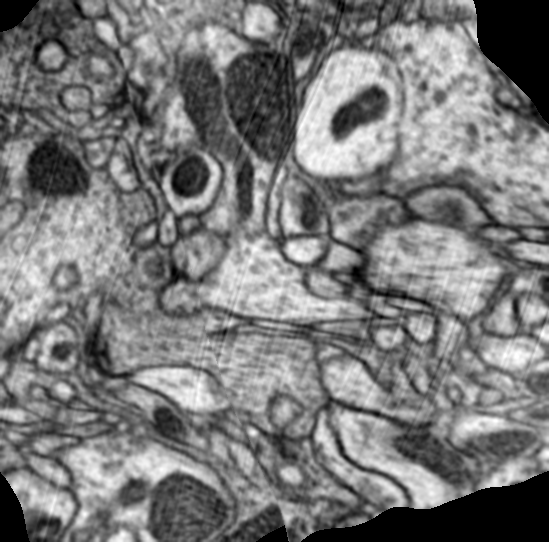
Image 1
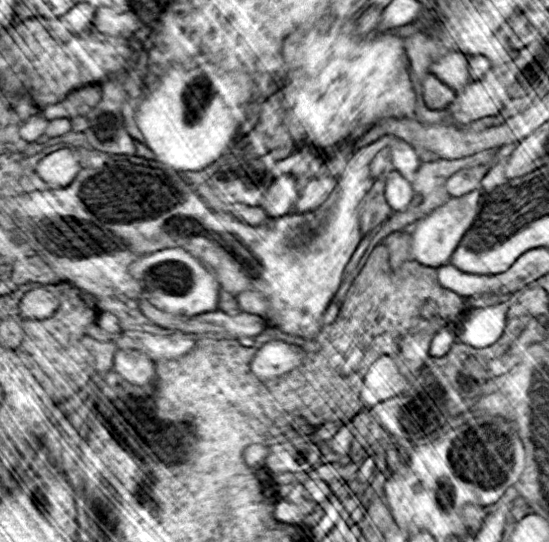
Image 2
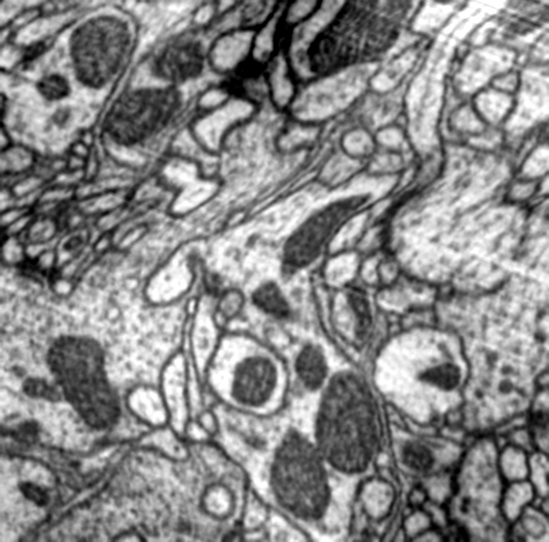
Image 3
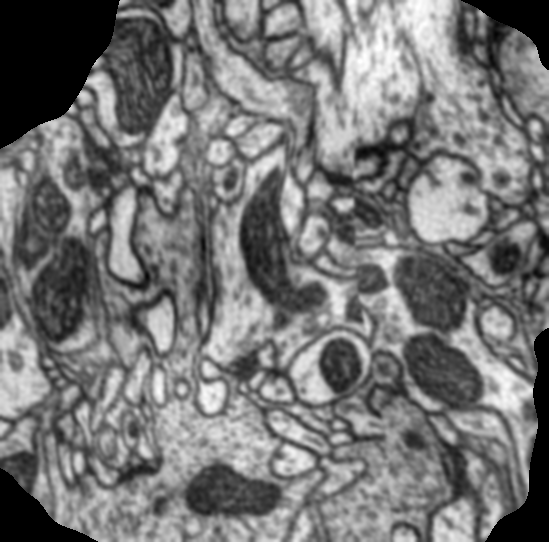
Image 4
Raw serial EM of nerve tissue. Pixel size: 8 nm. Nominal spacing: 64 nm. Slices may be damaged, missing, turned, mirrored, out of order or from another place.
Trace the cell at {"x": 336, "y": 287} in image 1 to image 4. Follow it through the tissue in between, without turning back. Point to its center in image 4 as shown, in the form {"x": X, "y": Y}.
{"x": 293, "y": 207}

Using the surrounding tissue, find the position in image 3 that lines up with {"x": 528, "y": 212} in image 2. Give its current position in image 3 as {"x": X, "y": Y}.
{"x": 361, "y": 8}

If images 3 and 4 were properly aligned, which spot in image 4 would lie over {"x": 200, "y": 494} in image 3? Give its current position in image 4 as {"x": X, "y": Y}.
{"x": 400, "y": 446}

